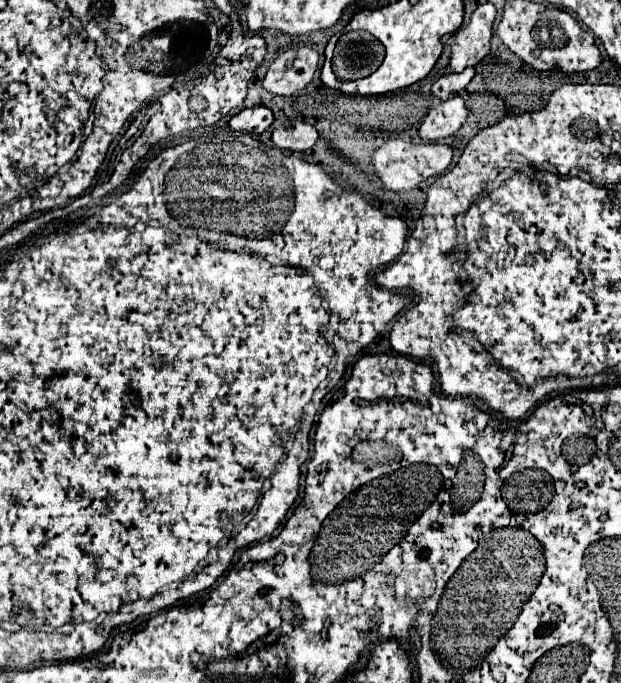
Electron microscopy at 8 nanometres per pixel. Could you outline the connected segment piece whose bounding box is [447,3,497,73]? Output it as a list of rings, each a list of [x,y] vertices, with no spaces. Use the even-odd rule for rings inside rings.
[[[483,3],[473,11],[469,25],[451,35],[447,41],[451,47],[451,71],[461,73],[465,67],[475,67],[479,61],[483,61],[483,57],[489,53],[495,15],[495,7],[491,3]]]

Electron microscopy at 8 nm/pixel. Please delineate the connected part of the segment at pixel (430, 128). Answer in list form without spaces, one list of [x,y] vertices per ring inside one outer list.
[[[459,95],[435,105],[419,127],[419,137],[423,141],[437,141],[451,137],[467,119],[467,107]]]

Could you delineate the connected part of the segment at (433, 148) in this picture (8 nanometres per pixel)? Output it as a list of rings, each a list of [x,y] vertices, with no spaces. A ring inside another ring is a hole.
[[[391,139],[383,147],[373,153],[375,173],[389,191],[409,191],[419,183],[427,181],[429,177],[441,175],[453,159],[453,149],[441,143],[427,143],[427,145],[413,145],[403,139]]]

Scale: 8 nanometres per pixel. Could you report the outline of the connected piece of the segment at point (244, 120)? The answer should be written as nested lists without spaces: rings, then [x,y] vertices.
[[[249,107],[239,111],[229,119],[229,129],[233,131],[249,131],[249,133],[263,133],[273,123],[273,113],[267,107]]]

